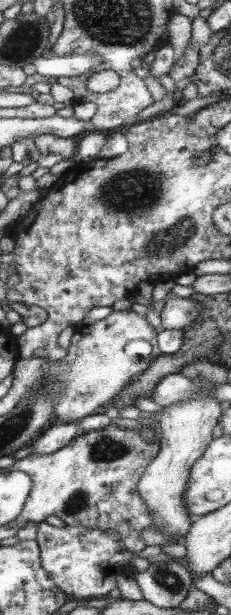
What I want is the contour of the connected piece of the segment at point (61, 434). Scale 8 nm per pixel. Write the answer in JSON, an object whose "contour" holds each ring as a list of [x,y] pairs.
{"contour":[[[76,423],[57,424],[49,426],[32,444],[32,454],[52,454],[61,448],[68,446],[74,439],[81,436],[84,432],[78,429]]]}

